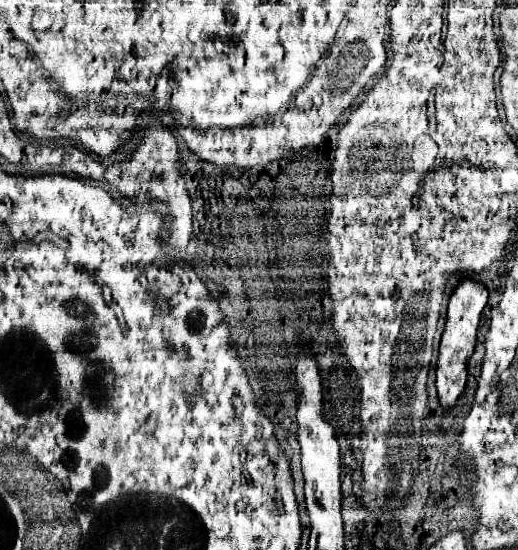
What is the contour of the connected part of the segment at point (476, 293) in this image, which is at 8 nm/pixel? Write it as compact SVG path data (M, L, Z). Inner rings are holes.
M460 279L458 287L454 289L450 303L448 303L448 313L446 313L446 327L442 333L440 349L438 349L438 363L436 363L436 389L440 403L444 407L452 407L462 393L466 385L466 363L474 351L476 345L476 331L480 323L480 313L488 303L488 289L484 283L474 281L474 279Z

